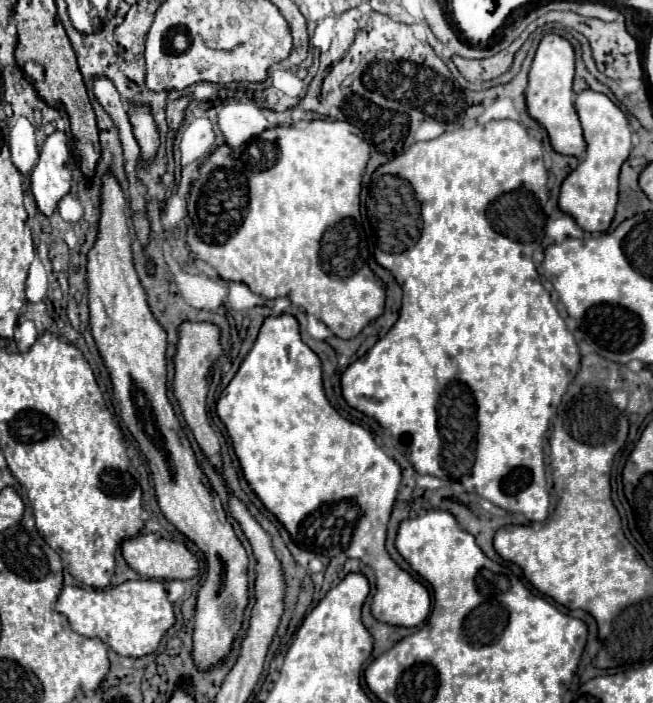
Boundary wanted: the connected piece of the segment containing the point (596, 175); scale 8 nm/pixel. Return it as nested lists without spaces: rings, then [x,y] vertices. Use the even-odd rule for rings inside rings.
[[[597,91],[579,93],[575,107],[583,125],[587,153],[579,163],[579,167],[573,173],[569,173],[569,177],[563,181],[559,207],[561,211],[569,213],[581,229],[607,231],[615,217],[615,207],[619,197],[619,171],[633,147],[631,145],[633,129],[625,113],[603,93]]]

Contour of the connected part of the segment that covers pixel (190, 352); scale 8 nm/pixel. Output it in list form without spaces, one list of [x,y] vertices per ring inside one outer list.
[[[183,323],[179,327],[179,343],[177,343],[177,355],[175,355],[175,397],[181,405],[183,417],[187,425],[191,427],[199,447],[203,453],[209,457],[211,465],[221,467],[221,457],[219,457],[219,439],[213,433],[209,421],[207,421],[207,411],[205,411],[205,397],[209,391],[209,371],[217,357],[221,355],[221,343],[219,343],[219,327],[213,323]]]

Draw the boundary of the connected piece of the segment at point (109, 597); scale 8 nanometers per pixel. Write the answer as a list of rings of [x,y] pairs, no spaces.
[[[155,579],[125,581],[109,589],[63,587],[55,607],[69,619],[75,633],[83,637],[97,637],[115,653],[125,657],[143,657],[153,653],[163,635],[175,625],[173,603],[167,599],[163,581]]]

